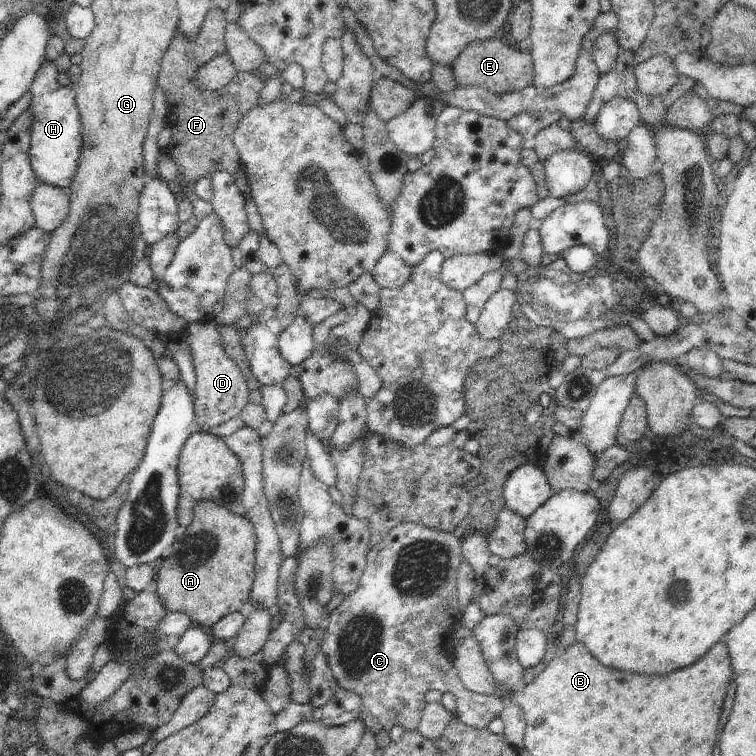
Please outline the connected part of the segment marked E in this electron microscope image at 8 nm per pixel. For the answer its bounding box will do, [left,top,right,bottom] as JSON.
[450,35,535,95]

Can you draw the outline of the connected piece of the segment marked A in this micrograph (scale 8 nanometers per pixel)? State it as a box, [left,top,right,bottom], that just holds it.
[157,501,257,630]

